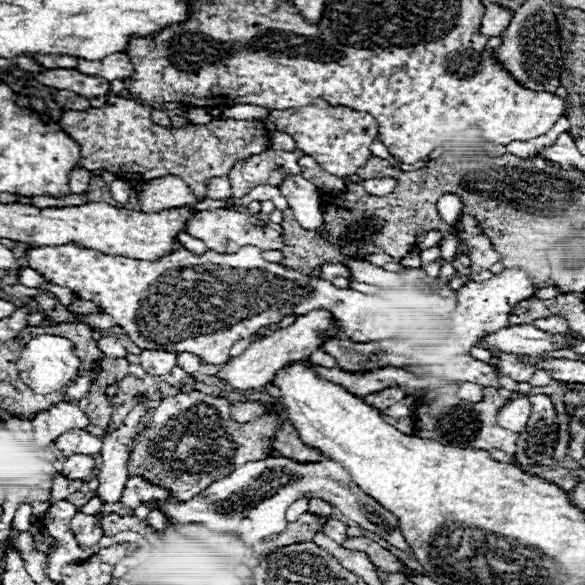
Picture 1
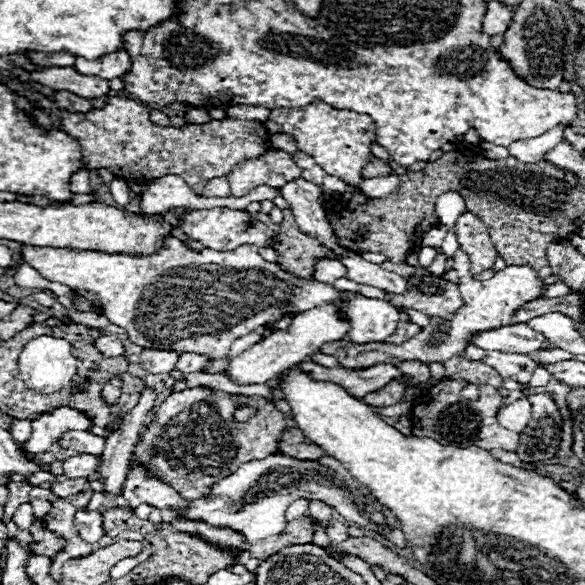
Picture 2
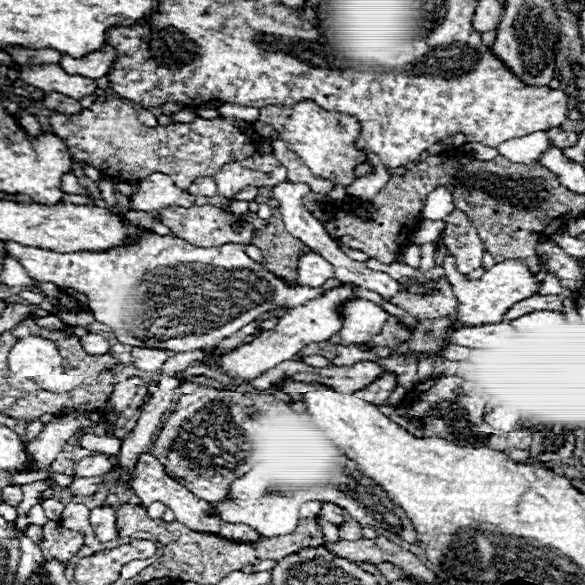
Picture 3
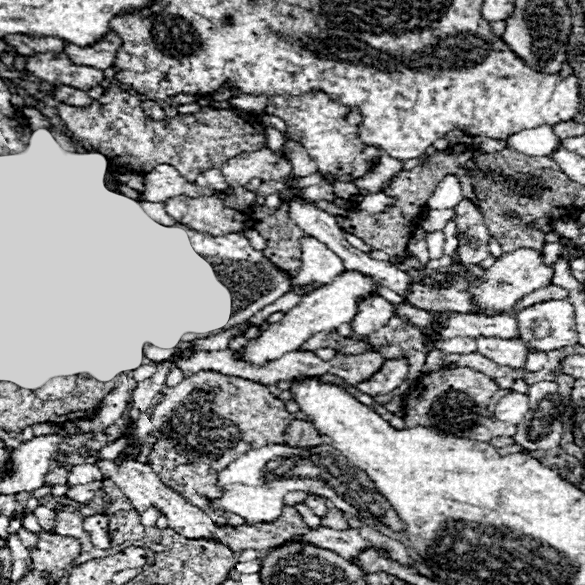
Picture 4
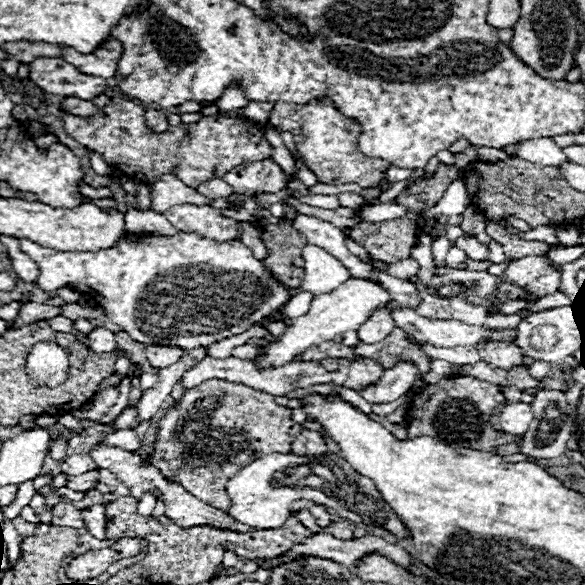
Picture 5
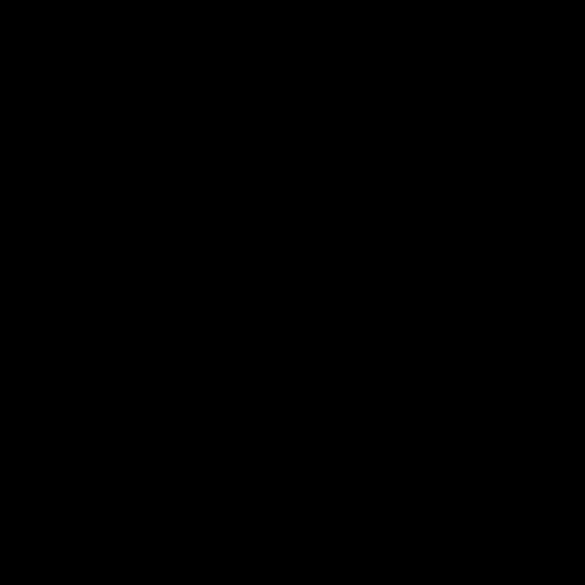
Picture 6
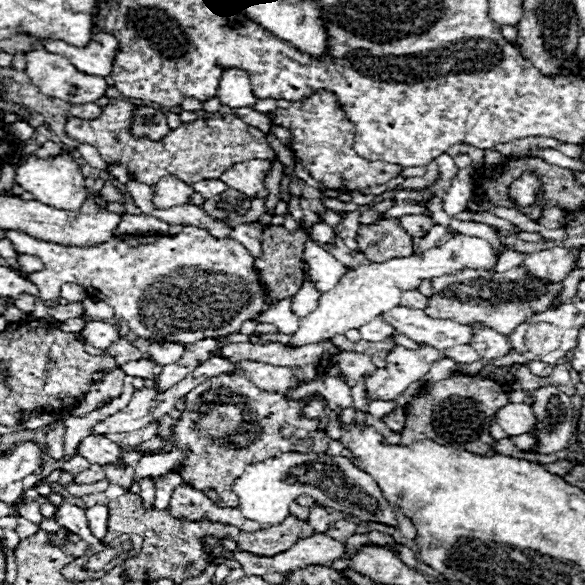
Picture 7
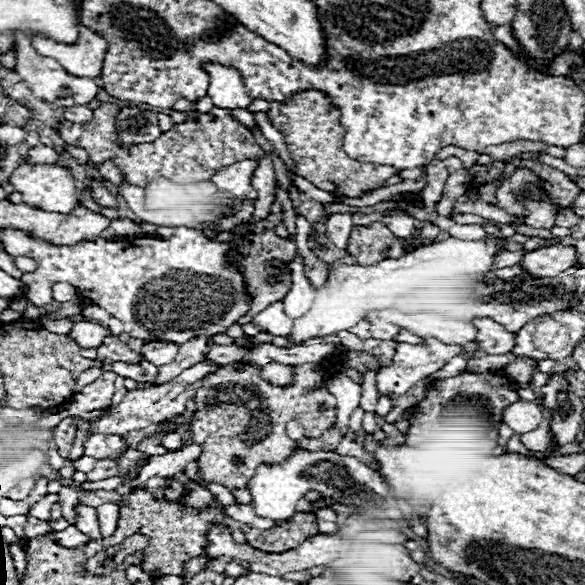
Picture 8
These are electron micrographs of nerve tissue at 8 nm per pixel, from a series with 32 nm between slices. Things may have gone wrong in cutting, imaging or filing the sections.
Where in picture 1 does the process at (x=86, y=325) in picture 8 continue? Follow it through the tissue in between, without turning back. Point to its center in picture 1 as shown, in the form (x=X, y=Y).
(x=113, y=347)

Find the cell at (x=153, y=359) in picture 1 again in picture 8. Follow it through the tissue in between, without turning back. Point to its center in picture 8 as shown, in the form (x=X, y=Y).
(x=158, y=353)

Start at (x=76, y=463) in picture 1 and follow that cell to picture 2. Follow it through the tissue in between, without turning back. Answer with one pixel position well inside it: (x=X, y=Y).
(x=81, y=466)

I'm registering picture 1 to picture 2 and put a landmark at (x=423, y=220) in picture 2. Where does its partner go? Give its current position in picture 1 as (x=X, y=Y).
(x=423, y=220)

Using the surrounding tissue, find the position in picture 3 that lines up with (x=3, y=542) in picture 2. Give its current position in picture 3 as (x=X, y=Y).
(x=15, y=543)

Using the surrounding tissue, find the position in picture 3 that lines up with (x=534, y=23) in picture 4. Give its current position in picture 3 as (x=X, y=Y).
(x=526, y=31)

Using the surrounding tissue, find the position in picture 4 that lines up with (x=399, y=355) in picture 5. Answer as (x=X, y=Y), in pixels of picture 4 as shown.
(x=395, y=346)

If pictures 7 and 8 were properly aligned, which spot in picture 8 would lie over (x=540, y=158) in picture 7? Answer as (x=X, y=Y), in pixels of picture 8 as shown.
(x=531, y=160)

